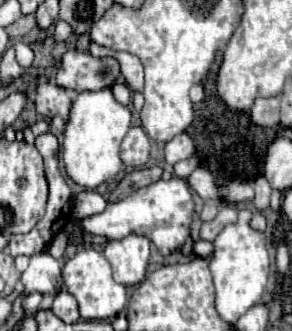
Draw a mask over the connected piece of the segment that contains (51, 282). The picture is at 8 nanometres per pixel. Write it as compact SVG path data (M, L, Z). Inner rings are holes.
M41 251L37 255L31 255L29 267L23 271L21 281L25 285L27 295L29 293L43 293L43 295L53 297L59 291L61 265L47 251Z

